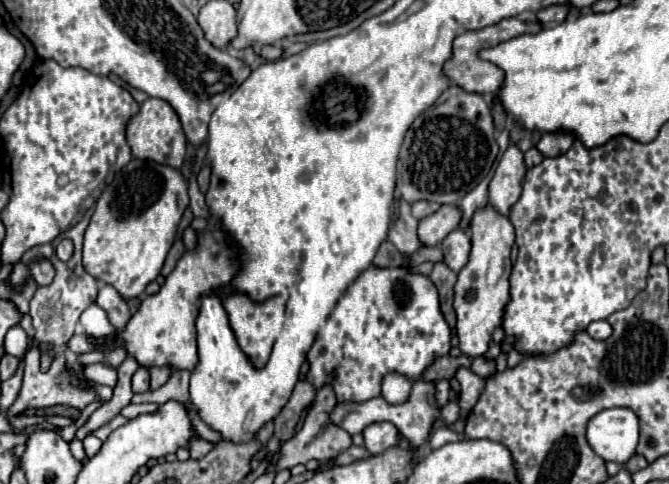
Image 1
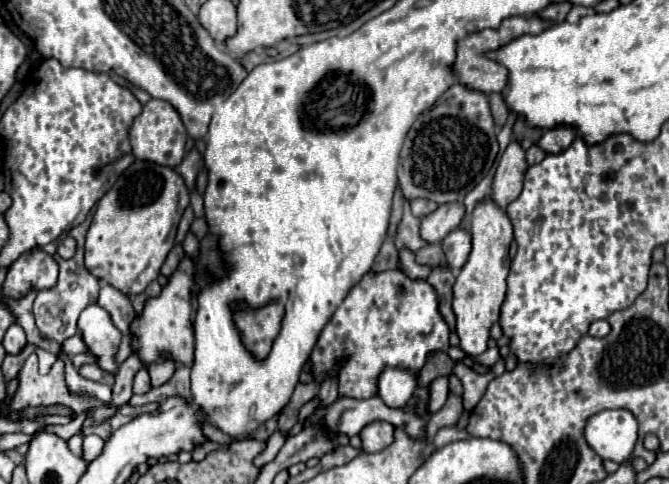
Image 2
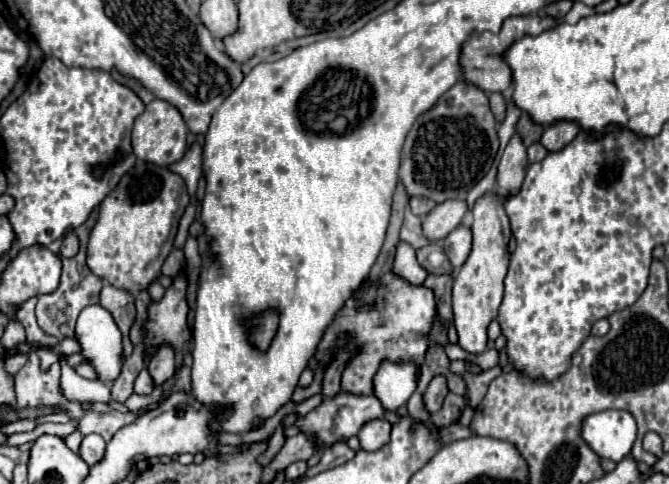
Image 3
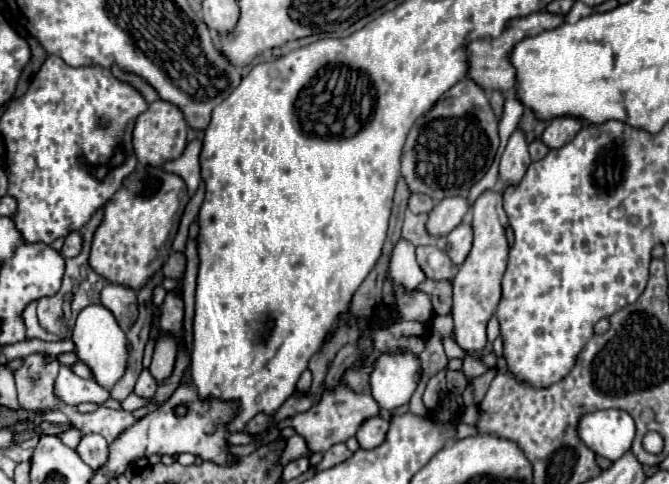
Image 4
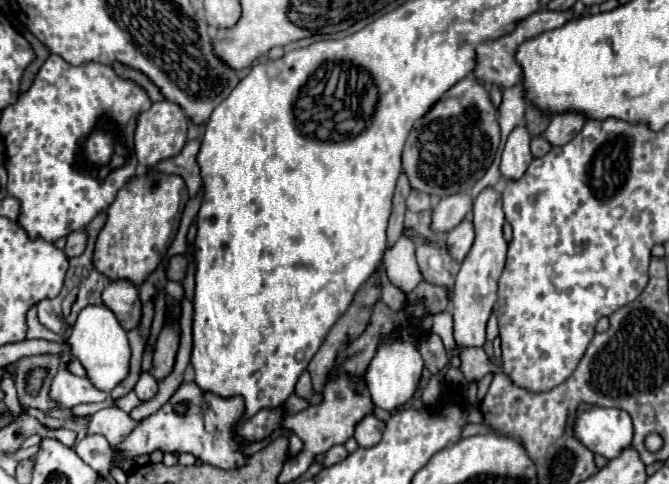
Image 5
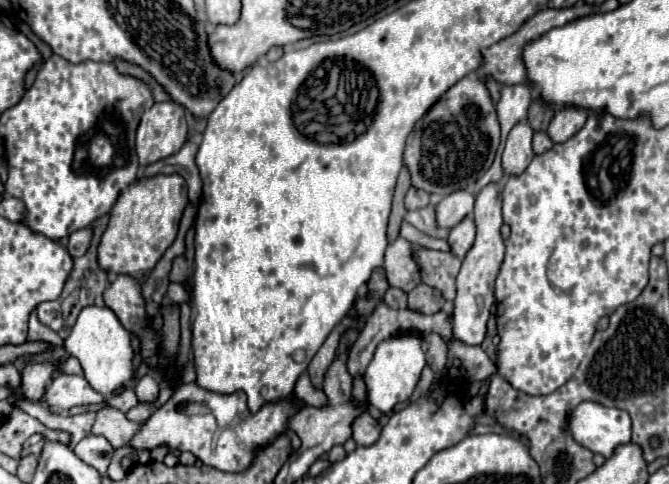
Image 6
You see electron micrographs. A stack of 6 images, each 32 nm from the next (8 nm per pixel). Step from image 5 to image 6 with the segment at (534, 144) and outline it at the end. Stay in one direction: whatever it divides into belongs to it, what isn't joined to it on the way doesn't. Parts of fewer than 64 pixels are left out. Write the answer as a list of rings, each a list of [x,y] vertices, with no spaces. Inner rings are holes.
[[[536,132],[536,134],[534,134],[534,140],[532,140],[532,150],[534,150],[534,154],[544,154],[544,152],[548,152],[552,146],[554,146],[554,142],[548,140],[546,132]]]

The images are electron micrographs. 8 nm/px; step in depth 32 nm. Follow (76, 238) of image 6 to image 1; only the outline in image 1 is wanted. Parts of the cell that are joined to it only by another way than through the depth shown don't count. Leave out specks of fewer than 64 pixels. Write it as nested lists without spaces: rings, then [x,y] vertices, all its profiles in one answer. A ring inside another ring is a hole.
[[[68,238],[60,240],[60,244],[56,246],[56,256],[58,256],[58,260],[62,260],[62,262],[70,260],[72,250],[74,250],[74,248],[72,248],[72,240],[68,240]]]

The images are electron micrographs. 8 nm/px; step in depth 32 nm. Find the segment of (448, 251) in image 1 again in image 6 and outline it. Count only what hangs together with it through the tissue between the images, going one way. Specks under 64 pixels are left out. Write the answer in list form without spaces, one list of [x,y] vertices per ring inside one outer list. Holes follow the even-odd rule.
[[[464,218],[460,224],[456,224],[450,230],[448,236],[448,244],[450,244],[450,252],[458,258],[464,258],[466,252],[472,248],[474,244],[474,236],[476,236],[476,226],[472,218]]]

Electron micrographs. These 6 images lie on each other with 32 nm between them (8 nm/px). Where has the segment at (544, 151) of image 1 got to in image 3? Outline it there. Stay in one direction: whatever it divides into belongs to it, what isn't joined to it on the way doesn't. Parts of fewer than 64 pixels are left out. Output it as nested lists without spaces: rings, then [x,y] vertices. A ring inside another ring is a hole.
[[[556,122],[544,130],[540,144],[548,152],[558,152],[558,150],[566,148],[576,138],[578,132],[580,132],[580,128],[574,122]]]

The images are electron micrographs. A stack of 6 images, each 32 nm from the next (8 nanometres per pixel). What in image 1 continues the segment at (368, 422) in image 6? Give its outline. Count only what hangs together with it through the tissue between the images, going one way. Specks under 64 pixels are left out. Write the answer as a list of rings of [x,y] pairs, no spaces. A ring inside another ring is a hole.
[[[376,422],[370,424],[364,432],[364,446],[372,452],[372,454],[382,454],[388,448],[398,446],[400,442],[400,432],[392,422]]]

